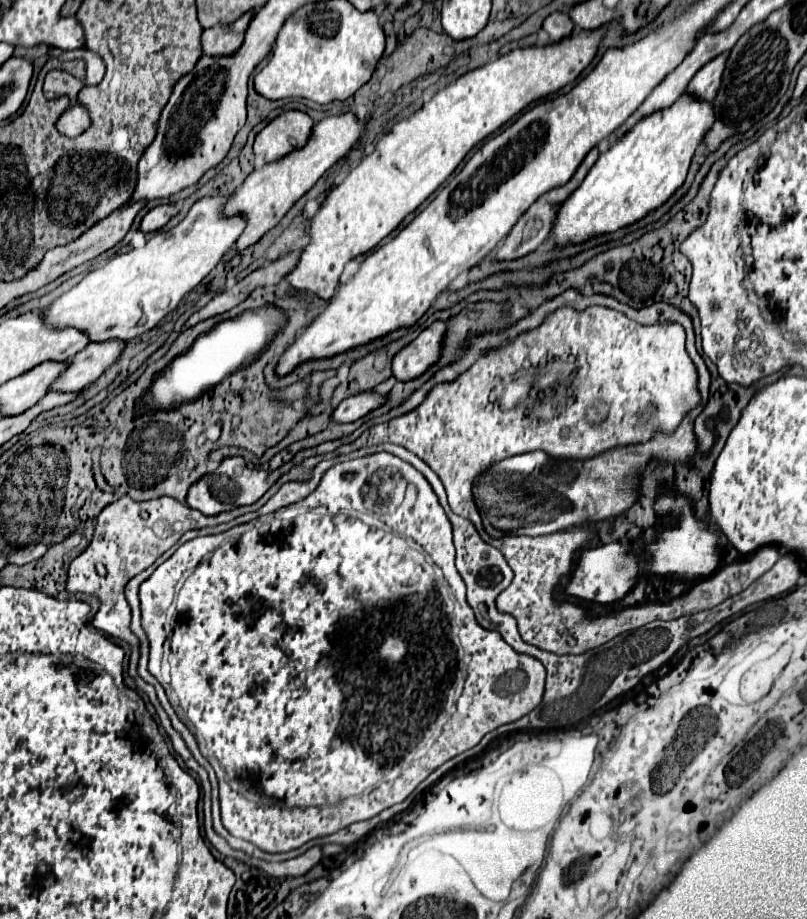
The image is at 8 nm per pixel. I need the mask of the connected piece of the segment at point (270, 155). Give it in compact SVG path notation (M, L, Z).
M286 111L268 123L254 141L254 153L266 163L282 159L288 151L304 147L312 135L314 121L302 111Z

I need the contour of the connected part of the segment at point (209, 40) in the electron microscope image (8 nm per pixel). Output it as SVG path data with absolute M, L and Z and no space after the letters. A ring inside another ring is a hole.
M248 11L236 23L230 23L228 27L212 27L204 31L200 37L202 55L210 55L210 57L234 55L244 43L244 33L252 17L254 17L254 11Z

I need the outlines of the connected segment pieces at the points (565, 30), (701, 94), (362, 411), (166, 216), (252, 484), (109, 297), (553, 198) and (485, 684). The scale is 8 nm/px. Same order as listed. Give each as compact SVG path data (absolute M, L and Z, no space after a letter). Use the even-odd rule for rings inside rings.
M554 13L554 15L550 15L550 17L544 21L542 29L548 33L548 37L550 37L552 43L558 43L558 41L562 41L564 37L572 35L572 31L576 29L576 25L572 23L572 19L570 19L566 13Z
M728 53L718 55L716 59L712 59L712 63L706 63L688 83L686 93L700 99L700 101L712 101L718 87L720 87L720 79L722 79L722 71L724 71L724 59Z
M360 393L356 397L348 397L344 399L338 409L334 411L334 421L338 423L352 423L352 421L358 421L362 419L364 415L368 415L370 411L382 407L386 403L386 395L380 395L380 393Z
M172 203L170 205L158 205L150 213L146 213L146 217L142 219L142 227L140 229L144 233L154 233L154 231L162 229L176 213L178 213L178 209Z
M230 457L230 459L224 459L220 463L220 467L216 469L216 473L208 473L204 475L198 483L194 483L190 487L190 493L188 493L188 507L192 509L198 509L200 513L204 515L218 515L218 513L226 513L226 511L232 511L236 507L242 507L242 505L252 505L256 503L286 471L290 469L290 465L284 465L272 473L266 473L262 469L248 469L244 459L242 457Z
M204 197L204 199L196 201L196 203L192 205L192 209L188 211L188 215L184 217L184 221L180 221L174 229L170 229L170 231L166 231L166 233L156 233L152 239L148 239L148 243L146 243L144 247L132 249L132 251L122 253L122 255L116 255L116 257L114 257L112 261L108 261L104 267L100 267L100 269L96 269L96 271L90 271L76 287L72 287L68 293L64 293L62 297L58 297L50 307L46 307L46 311L42 313L42 315L44 315L44 323L46 323L48 327L56 327L56 329L74 327L74 329L86 333L88 339L90 339L90 343L104 343L104 341L110 341L110 339L130 341L130 339L134 339L134 337L138 337L138 335L150 331L152 327L156 327L168 313L172 313L172 311L178 307L180 299L182 299L186 293L190 293L190 291L192 291L192 289L194 289L194 287L196 287L196 285L198 285L198 283L200 283L200 281L218 265L218 261L222 259L222 255L236 243L236 239L238 239L240 233L244 231L244 217L228 217L228 219L224 219L224 217L220 215L220 207L222 207L226 201L228 201L228 197Z
M592 149L586 157L584 157L584 161L582 161L582 165L578 167L578 171L574 173L574 177L566 183L566 185L562 185L562 187L556 187L556 189L552 189L552 191L548 191L548 193L544 193L528 211L526 211L526 215L524 217L520 217L518 219L518 223L512 227L512 231L508 233L508 237L504 239L504 243L500 245L500 249L496 249L496 253L494 253L494 261L514 261L514 259L520 259L520 257L524 257L524 255L528 255L528 253L532 253L532 251L536 251L536 247L538 245L542 245L544 241L546 241L546 237L550 235L550 229L552 229L552 219L554 219L554 213L558 211L558 207L560 207L560 203L584 181L584 177L586 177L586 173L590 171L590 167L596 163L596 159L598 159L598 149Z
M374 453L374 455L368 455L368 457L360 457L360 459L354 459L354 461L346 461L346 463L338 463L338 465L334 465L334 467L332 467L332 469L328 469L328 471L326 471L326 473L324 473L324 477L322 477L322 481L320 481L320 485L318 485L318 489L316 489L316 491L314 491L314 493L312 493L312 495L308 495L308 499L304 499L304 501L300 501L300 503L294 503L294 511L308 511L308 513L302 513L302 515L298 515L298 517L296 517L296 519L292 519L292 521L284 521L284 519L274 519L274 521L268 521L268 517L270 517L270 515L264 515L264 523L262 523L262 525L260 525L260 527L254 527L254 529L250 529L250 531L246 531L246 533L242 533L242 535L240 535L240 539L232 539L232 535L236 535L236 531L240 531L240 525L238 525L238 527L234 527L234 529L230 529L230 531L226 531L226 533L220 533L220 535L208 535L208 537L196 537L196 539L192 539L192 541L188 541L188 543L184 543L184 545L180 545L180 547L178 547L178 551L176 551L176 553L174 553L174 555L172 555L172 557L170 557L170 559L168 559L168 561L164 561L164 563L162 563L162 565L160 565L160 567L158 567L158 569L156 569L156 571L154 571L154 573L152 573L152 577L150 577L150 579L146 579L146 581L144 581L144 583L142 583L142 585L140 585L140 603L142 603L142 627L144 627L144 631L146 631L146 635L148 635L148 639L150 639L150 665L148 665L148 667L150 667L150 673L152 673L152 675L154 675L154 677L156 677L156 679L157 679L157 680L158 680L158 681L159 681L159 683L160 683L160 684L161 684L161 685L162 685L162 687L163 687L163 688L164 688L164 691L166 691L166 695L168 695L168 699L170 699L170 703L172 703L172 707L174 707L174 709L176 709L176 713L178 713L178 715L180 715L180 721L182 721L182 723L184 723L184 725L185 725L185 726L186 726L186 727L187 727L187 728L188 728L188 729L189 729L189 731L190 731L190 732L191 732L191 733L192 733L192 734L193 734L193 736L194 736L194 737L195 737L195 740L196 740L196 742L197 742L197 745L198 745L198 747L199 747L199 750L200 750L200 752L201 752L201 754L202 754L202 755L203 755L203 757L204 757L204 758L205 758L205 759L208 759L208 762L209 762L209 764L210 764L210 765L211 765L211 766L212 766L212 767L214 767L214 771L215 771L215 773L216 773L216 777L217 777L217 780L218 780L218 783L220 783L220 809L222 809L222 823L224 823L224 827L226 827L226 829L228 829L228 831L230 831L230 833L232 833L232 835L234 835L234 837L240 837L240 839L246 839L246 841L250 841L250 843L254 843L254 845L256 845L256 847L260 847L260 849L262 849L262 851L266 851L266 853L286 853L286 851L292 851L292 849L298 849L298 847L302 847L302 845L304 845L304 843L308 843L308 841L312 841L312 839L316 839L316 837L324 837L324 835L332 835L332 831L340 831L340 829L344 829L344 827L348 827L348 825L352 825L352 823L356 823L356 821L366 821L366 819L372 819L372 817L376 817L376 815L378 815L378 813L380 813L380 811L384 811L384 809L386 809L386 807L392 807L392 805L396 805L396 803L402 803L402 801L404 801L404 799L406 799L406 797L408 797L408 795L410 795L410 793L412 793L412 791L414 791L414 789L416 789L416 787L418 787L418 785L420 785L420 783L422 783L422 781L424 781L424 779L426 779L426 777L428 777L428 775L430 775L430 773L432 773L432 771L434 771L434 769L438 769L438 767L440 767L440 765L442 765L442 763L446 763L446 761L448 761L448 759L452 759L452 757L456 757L456 755L460 755L460 753L464 753L464 751L468 751L468 749L472 749L472 747L474 747L474 745L478 745L478 743L480 743L480 739L482 739L482 737L484 737L484 735L486 735L486 733L490 733L490 731L494 731L494 729L498 729L498 727L500 727L500 725L504 725L504 723L512 723L512 721L516 721L516 719L520 719L520 717L524 717L524 715L526 715L526 713L530 713L530 711L532 711L532 709L534 709L534 707L538 707L538 705L540 705L540 701L542 701L542 693L544 693L544 679L546 679L546 671L544 671L544 667L542 667L542 665L540 665L540 661L536 661L536 659L532 659L532 657L526 657L526 655L520 655L520 653L516 653L516 651L512 651L512 649L510 649L510 647L508 647L508 643L504 643L504 639L500 639L500 635L498 635L498 633L496 633L496 631L484 631L484 629L482 629L482 627L480 627L480 625L478 625L478 623L476 623L476 619L474 619L474 615L472 615L472 609L470 609L470 607L468 607L468 603L466 603L466 599L464 599L464 581L462 581L462 579L460 579L460 575L458 575L458 571L456 571L456 567L454 567L454 543L452 543L452 525L450 525L450 523L448 523L448 517L446 517L446 515L444 515L444 509L442 509L442 507L440 507L440 503L438 503L438 499L436 499L436 495L434 495L434 493L432 493L432 489L430 489L430 485L428 485L428 481L426 481L426 479L424 479L424 475L422 475L422 473L418 473L418 471L416 471L416 469L414 469L414 467L410 467L410 463L406 463L406 461L402 461L402 459L398 459L398 457L394 457L394 455L390 455L390 453ZM174 610L175 610L175 612L176 612L176 620L175 620L175 621L174 621L174 622L175 622L175 623L172 623L172 619L167 619L167 620L166 620L166 618L167 618L167 617L171 617L171 616L170 616L170 615L171 615L171 611L174 611ZM390 633L396 633L396 637L400 637L400 639L402 639L402 641L404 641L404 643L406 643L406 647L408 647L408 649L410 649L410 651L412 651L412 649L418 649L418 655L408 655L408 651L406 651L406 657L404 657L404 661L400 661L400 663L398 663L398 665L392 665L392 663L386 663L386 661L382 661L382 659L380 659L380 657L378 657L378 655L376 655L376 645L380 645L380 643L381 643L381 640L382 640L382 639L384 639L384 637L386 637L386 635L390 635ZM440 655L456 655L456 660L457 660L457 666L456 666L456 670L455 670L455 671L452 671L452 667L448 667L448 688L447 688L447 689L438 689L438 687L436 687L436 689L434 689L434 685L436 685L436 683L440 683ZM370 787L374 787L374 789L372 789L372 791L370 791L370 793L368 793L368 795L362 795L362 793L364 793L364 791L366 791L366 789L370 789Z

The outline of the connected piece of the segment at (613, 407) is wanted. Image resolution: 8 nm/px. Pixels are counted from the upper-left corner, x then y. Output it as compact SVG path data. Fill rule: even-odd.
M598 305L588 307L582 313L568 307L558 309L538 329L520 335L514 343L510 343L500 351L490 351L488 355L480 357L464 375L460 375L460 379L456 379L456 383L436 385L428 393L424 403L414 411L396 417L388 423L370 427L352 445L346 445L342 449L360 449L376 443L394 443L408 447L408 451L412 451L424 463L428 463L430 469L440 477L448 493L450 509L456 515L472 521L474 527L480 531L482 539L490 544L492 539L482 527L478 509L472 503L472 483L476 475L484 467L488 467L488 463L494 463L494 459L500 461L534 449L544 449L552 457L592 457L612 447L648 441L658 429L674 431L682 415L686 415L688 409L700 403L700 393L696 387L698 375L694 363L690 361L690 357L686 357L684 337L686 337L684 329L680 325L658 323L652 327L642 327L618 311ZM554 359L562 361L564 366L561 369L562 375L553 388L544 389L543 393L548 397L554 397L558 395L559 387L566 384L570 387L568 393L570 399L559 405L560 409L555 412L552 419L543 421L534 413L539 402L545 402L541 398L540 391L532 391L528 397L520 399L512 411L506 411L500 403L496 403L492 391L498 379L514 378L519 371L527 371L532 367L544 369Z

